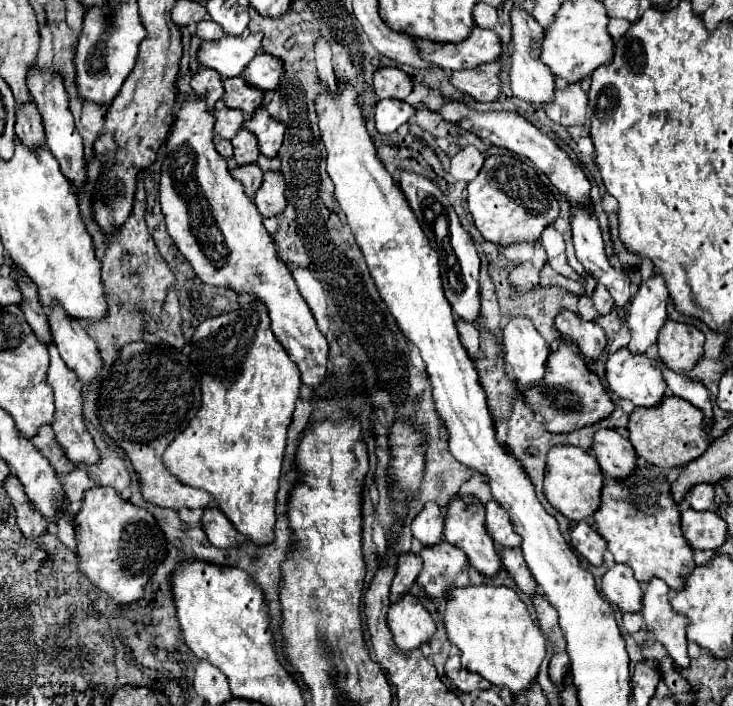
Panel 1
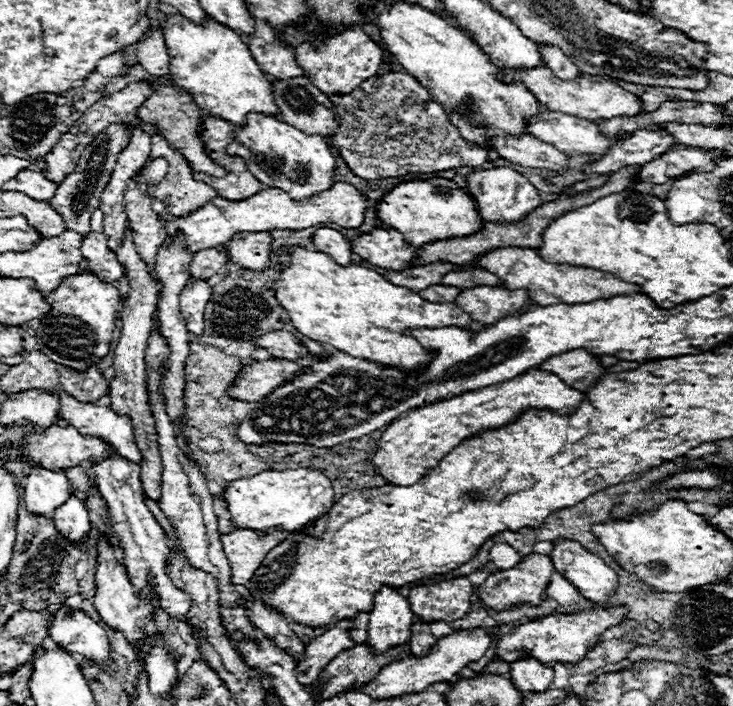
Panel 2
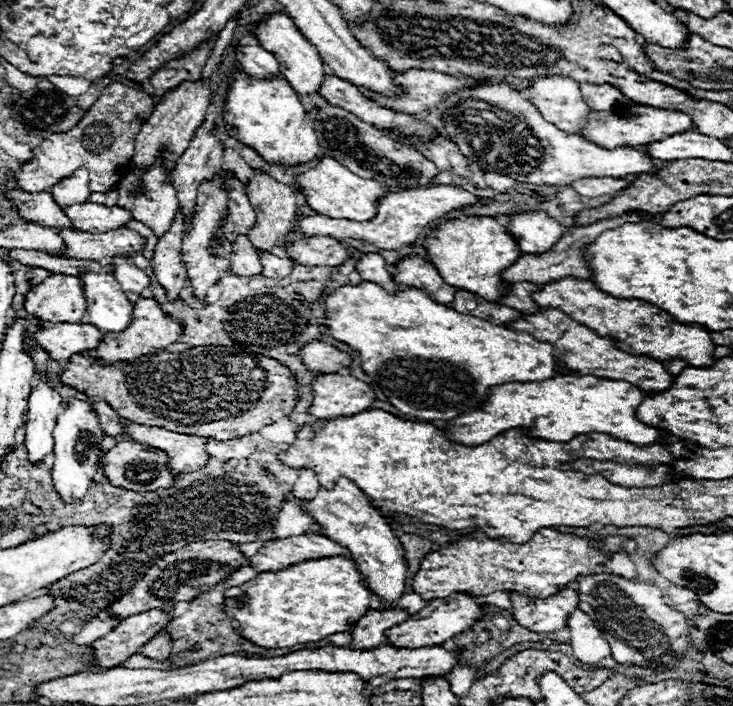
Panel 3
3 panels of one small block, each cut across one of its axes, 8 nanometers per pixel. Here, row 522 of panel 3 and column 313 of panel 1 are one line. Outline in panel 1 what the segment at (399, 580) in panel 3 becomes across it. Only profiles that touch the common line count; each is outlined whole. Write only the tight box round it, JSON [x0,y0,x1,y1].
[160,96,328,386]

